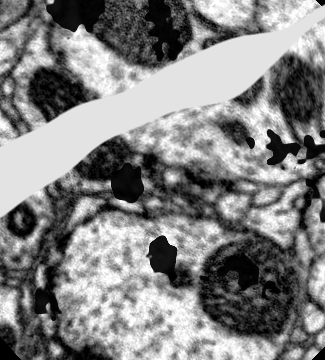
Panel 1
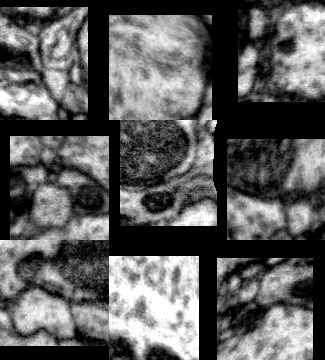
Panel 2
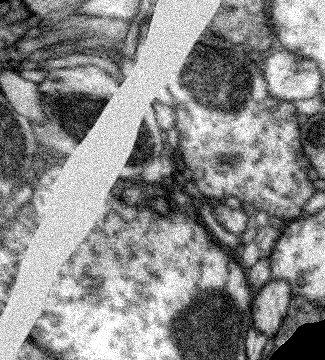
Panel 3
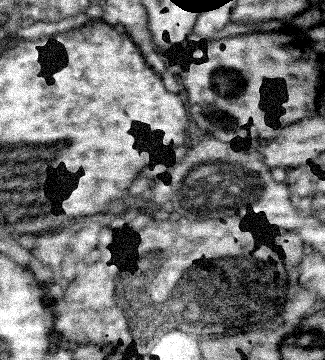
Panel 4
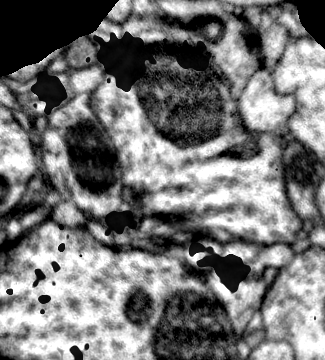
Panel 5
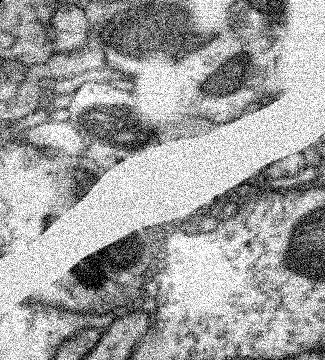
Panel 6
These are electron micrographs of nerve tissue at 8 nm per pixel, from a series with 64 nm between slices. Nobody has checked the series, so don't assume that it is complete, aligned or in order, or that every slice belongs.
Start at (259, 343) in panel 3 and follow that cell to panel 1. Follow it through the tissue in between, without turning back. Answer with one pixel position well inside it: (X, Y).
(312, 318)

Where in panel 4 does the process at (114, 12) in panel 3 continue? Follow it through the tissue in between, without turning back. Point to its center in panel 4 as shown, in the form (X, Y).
(315, 273)

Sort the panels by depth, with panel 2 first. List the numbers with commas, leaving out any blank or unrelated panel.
2, 5, 1, 4, 6, 3

